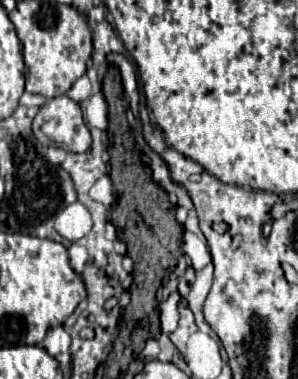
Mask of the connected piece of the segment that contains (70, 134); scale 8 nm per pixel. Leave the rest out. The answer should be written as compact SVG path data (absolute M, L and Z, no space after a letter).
M57 96L41 106L33 120L33 134L43 146L59 146L81 154L91 146L91 134L77 102Z

